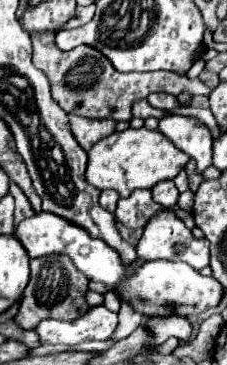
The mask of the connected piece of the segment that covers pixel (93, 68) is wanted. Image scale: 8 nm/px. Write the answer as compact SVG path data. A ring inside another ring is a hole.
M34 34L32 36L32 62L38 70L42 70L54 94L54 102L64 112L78 114L84 118L112 118L116 122L130 122L132 120L132 104L148 98L148 94L164 92L167 94L182 94L182 90L190 90L190 94L210 94L210 88L204 86L198 78L190 80L188 76L178 76L174 72L133 72L122 73L114 70L110 60L102 56L100 50L92 46L76 46L74 50L60 50L54 44L54 34Z

